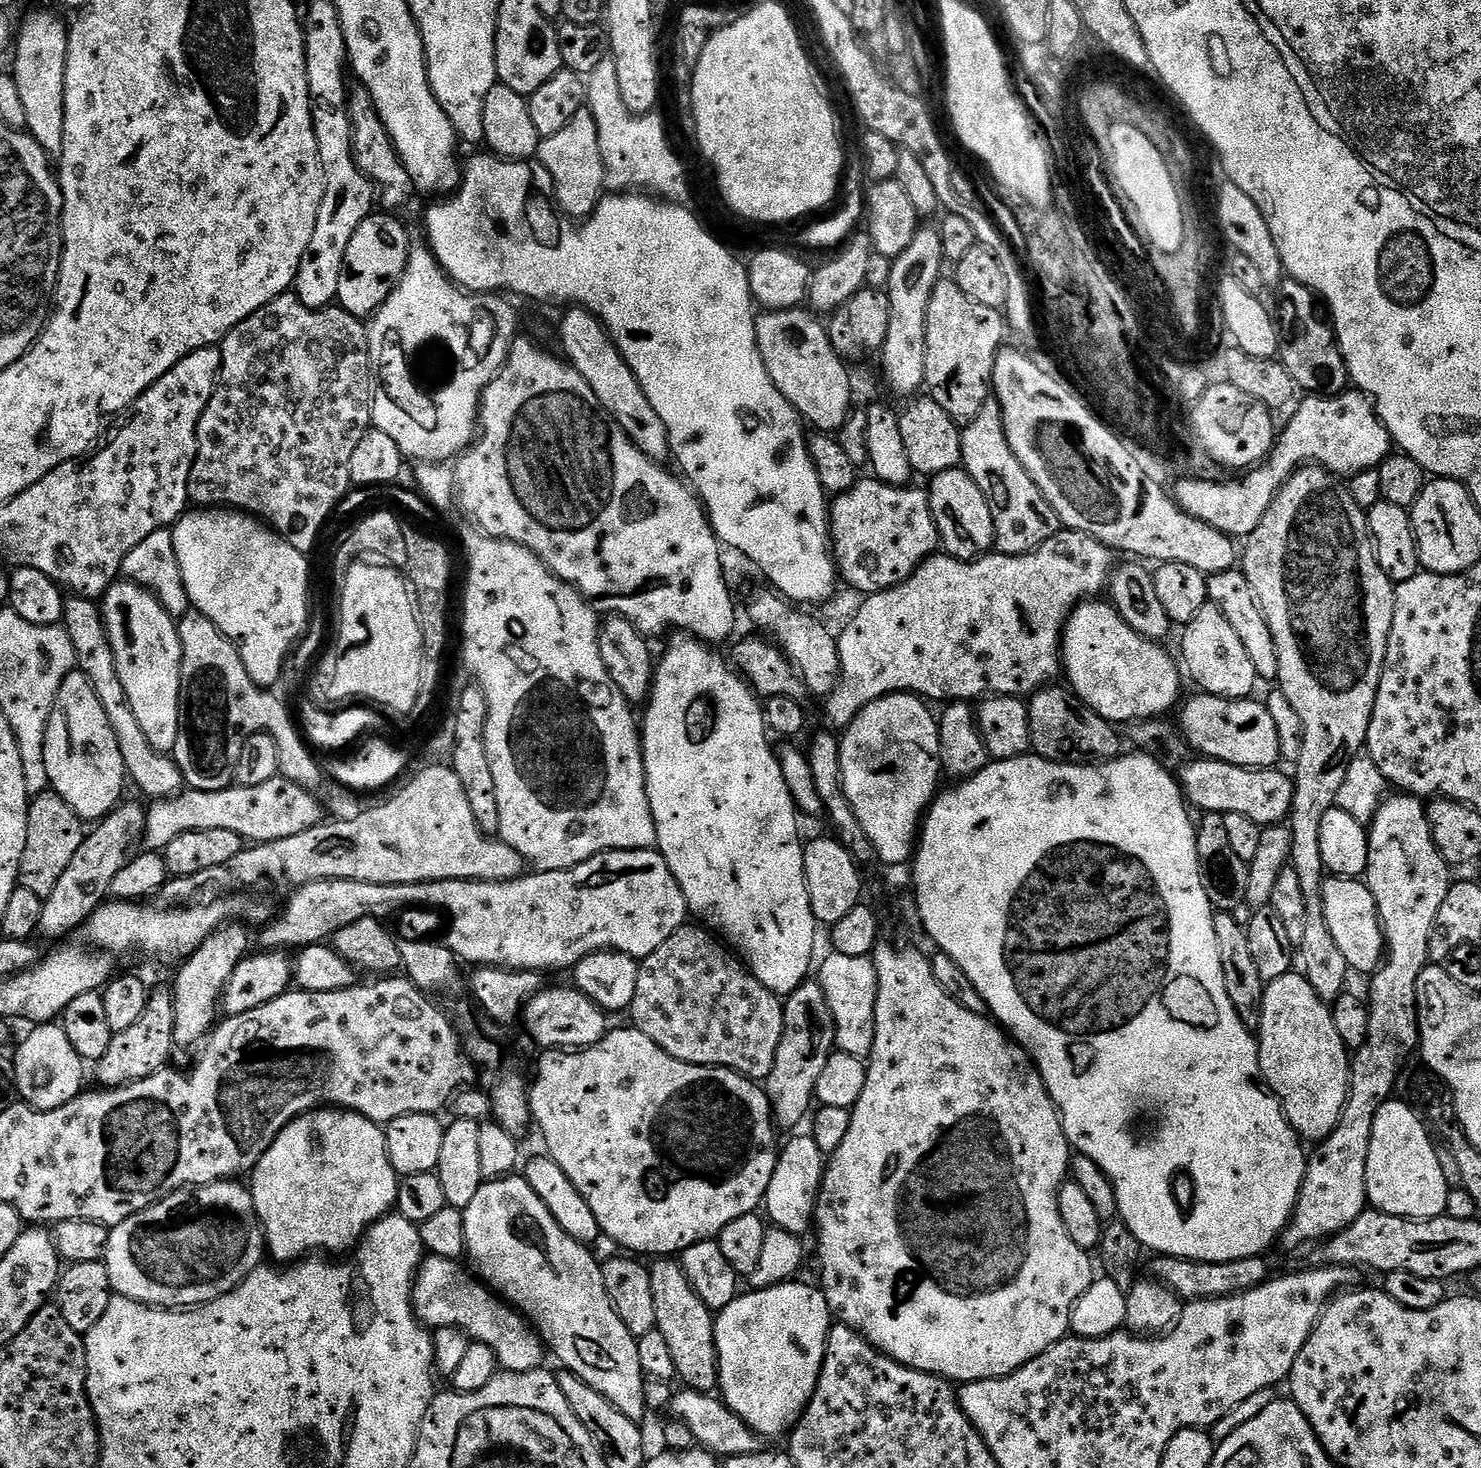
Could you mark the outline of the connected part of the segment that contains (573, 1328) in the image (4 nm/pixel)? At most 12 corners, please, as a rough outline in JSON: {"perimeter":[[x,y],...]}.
{"perimeter":[[520,1174],[462,1211],[475,1275],[561,1365],[646,1415],[601,1261]]}

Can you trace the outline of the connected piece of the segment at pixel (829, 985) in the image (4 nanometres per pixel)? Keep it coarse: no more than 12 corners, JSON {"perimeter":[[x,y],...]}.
{"perimeter":[[828,954],[818,983],[836,1048],[872,1055],[878,974],[869,957]]}

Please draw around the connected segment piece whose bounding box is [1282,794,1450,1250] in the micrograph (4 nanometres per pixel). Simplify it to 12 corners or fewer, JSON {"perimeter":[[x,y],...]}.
{"perimeter":[[1426,804],[1368,828],[1386,955],[1338,1126],[1311,1149],[1283,1243],[1369,1207],[1374,1118],[1420,1046],[1418,974],[1450,887]]}

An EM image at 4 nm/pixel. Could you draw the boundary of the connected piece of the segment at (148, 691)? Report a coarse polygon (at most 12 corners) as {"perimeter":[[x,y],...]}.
{"perimeter":[[131,582],[102,597],[106,634],[146,742],[178,742],[177,621]]}

